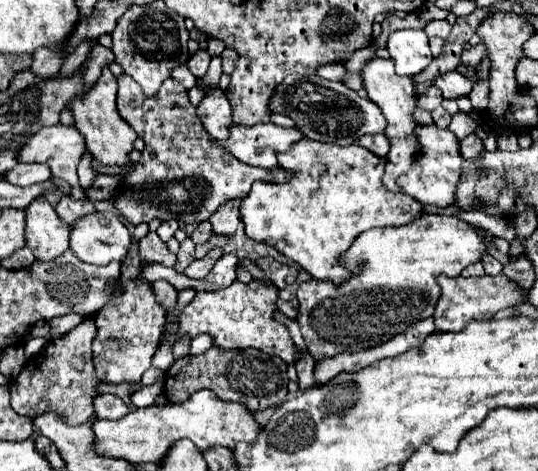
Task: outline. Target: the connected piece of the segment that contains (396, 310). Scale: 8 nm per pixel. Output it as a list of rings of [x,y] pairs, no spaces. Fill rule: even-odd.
[[[422,215],[402,227],[380,227],[360,233],[342,257],[348,269],[364,263],[358,275],[338,285],[336,291],[332,281],[316,279],[300,283],[296,291],[300,301],[298,325],[308,353],[314,361],[322,361],[342,351],[362,351],[388,341],[420,319],[432,317],[440,297],[436,277],[442,273],[460,275],[464,267],[488,253],[490,243],[508,255],[510,243],[500,237],[484,239],[480,227],[448,215]]]

